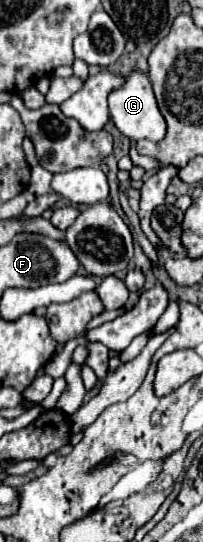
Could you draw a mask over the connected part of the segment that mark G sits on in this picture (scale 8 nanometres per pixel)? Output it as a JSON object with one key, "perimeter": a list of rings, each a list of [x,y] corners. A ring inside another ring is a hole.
{"perimeter":[[[132,73],[130,77],[126,77],[126,83],[112,91],[108,95],[108,107],[110,107],[110,119],[112,123],[116,123],[116,129],[132,139],[132,141],[140,141],[140,139],[152,139],[152,141],[160,141],[166,135],[166,121],[160,115],[150,79],[144,73]]]}

